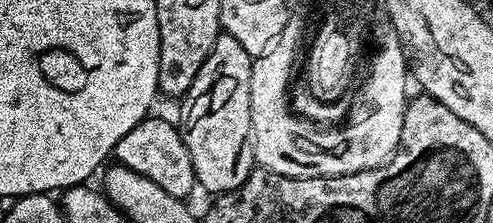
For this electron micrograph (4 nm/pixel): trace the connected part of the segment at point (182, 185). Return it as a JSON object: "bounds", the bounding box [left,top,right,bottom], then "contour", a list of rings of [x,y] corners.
{"bounds":[114,114,197,200],"contour":[[[157,114],[149,115],[130,134],[126,134],[118,142],[114,153],[115,159],[125,164],[130,170],[142,174],[142,178],[150,178],[150,182],[162,186],[166,194],[184,200],[192,191],[197,191],[194,166],[190,162],[190,150],[186,150],[186,142],[182,142],[179,127]]]}

